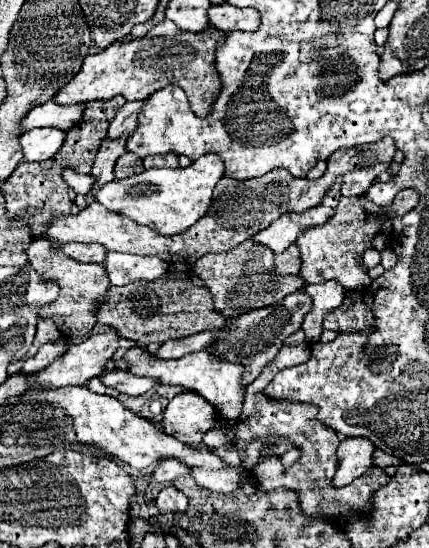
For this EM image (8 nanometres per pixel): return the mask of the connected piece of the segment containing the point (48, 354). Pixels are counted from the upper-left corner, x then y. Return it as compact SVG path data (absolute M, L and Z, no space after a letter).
M54 342L54 344L44 344L38 348L36 356L24 360L22 370L24 374L36 374L40 370L44 370L48 364L52 364L58 356L62 356L66 352L66 344L64 342Z

